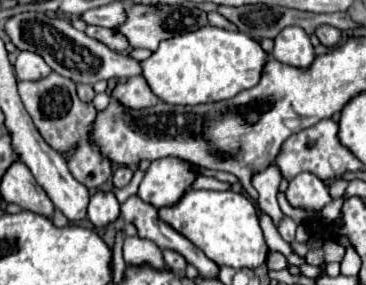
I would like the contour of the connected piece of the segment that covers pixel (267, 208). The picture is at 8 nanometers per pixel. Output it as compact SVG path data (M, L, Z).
M268 166L266 170L254 174L254 188L260 192L260 200L258 200L258 208L264 210L272 220L274 224L278 226L278 220L282 220L282 210L278 206L278 200L276 200L276 194L278 194L278 186L280 186L280 172L276 166Z

